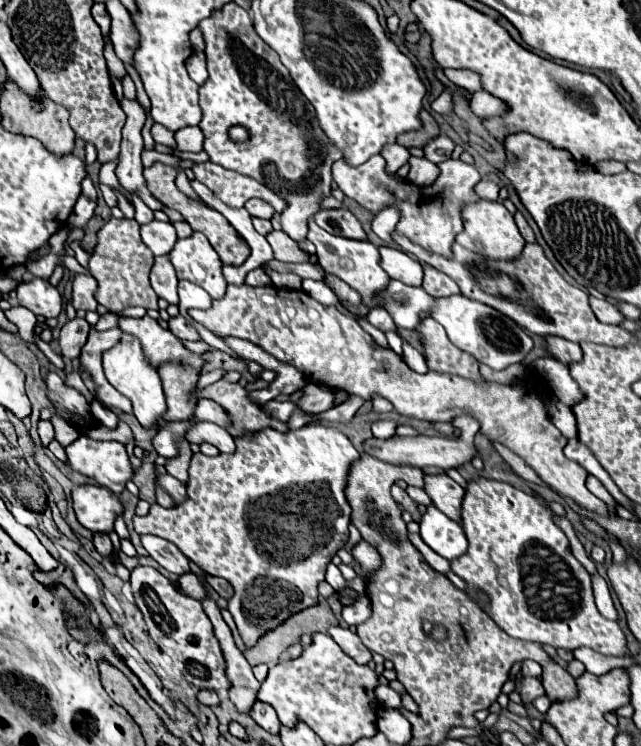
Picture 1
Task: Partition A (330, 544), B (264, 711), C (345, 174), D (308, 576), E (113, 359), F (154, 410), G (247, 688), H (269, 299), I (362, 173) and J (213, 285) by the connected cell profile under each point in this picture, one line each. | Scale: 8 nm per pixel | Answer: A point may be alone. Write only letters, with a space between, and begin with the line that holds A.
A D
B
C I
E F
G
H
J

